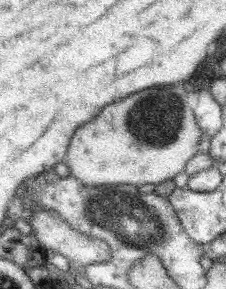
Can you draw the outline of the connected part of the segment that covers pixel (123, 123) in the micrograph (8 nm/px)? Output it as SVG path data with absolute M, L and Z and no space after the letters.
M153 86L121 98L106 105L97 117L75 130L75 134L65 154L64 164L69 175L77 179L83 186L103 185L156 185L164 180L172 180L185 168L187 161L198 154L201 131L195 125L195 117L187 104L187 92L181 86Z

